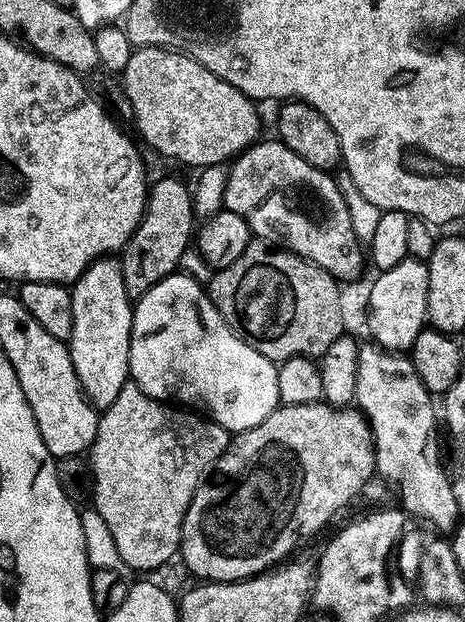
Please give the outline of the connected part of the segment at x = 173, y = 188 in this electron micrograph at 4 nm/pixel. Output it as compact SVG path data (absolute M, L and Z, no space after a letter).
M164 177L161 181L153 180L148 191L148 204L144 207L144 214L134 231L134 235L126 242L118 260L122 267L122 283L126 283L128 296L138 299L154 287L162 279L181 268L184 252L189 249L194 241L194 214L192 212L192 191L186 184L183 185L176 177Z

